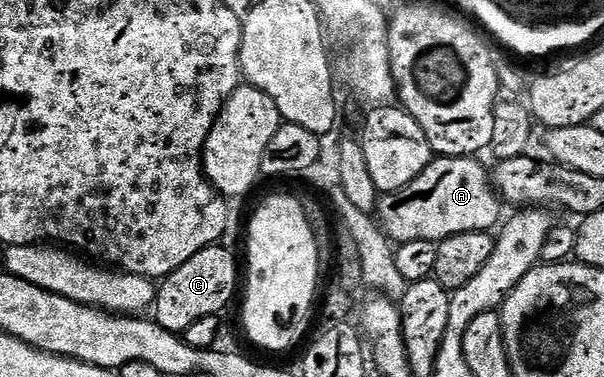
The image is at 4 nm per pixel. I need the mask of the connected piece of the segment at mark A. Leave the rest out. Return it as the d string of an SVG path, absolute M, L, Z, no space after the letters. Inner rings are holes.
M463 157L461 159L435 158L430 166L424 169L424 173L420 173L420 177L416 177L416 181L404 185L404 189L385 192L378 200L376 219L386 237L395 244L407 243L408 241L438 243L453 235L468 233L469 231L493 232L503 218L502 210L504 210L504 207L494 189L491 172L487 168L485 171L477 163L478 161L474 157Z

